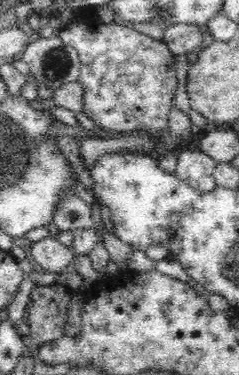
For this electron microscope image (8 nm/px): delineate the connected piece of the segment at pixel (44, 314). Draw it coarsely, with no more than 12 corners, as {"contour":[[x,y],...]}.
{"contour":[[35,286],[30,338],[51,344],[65,335],[71,291]]}

